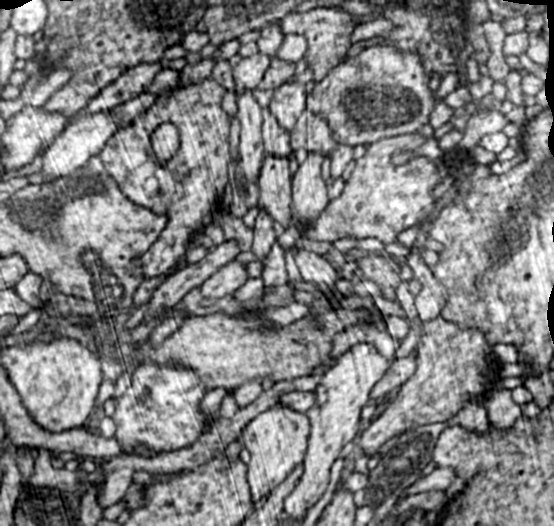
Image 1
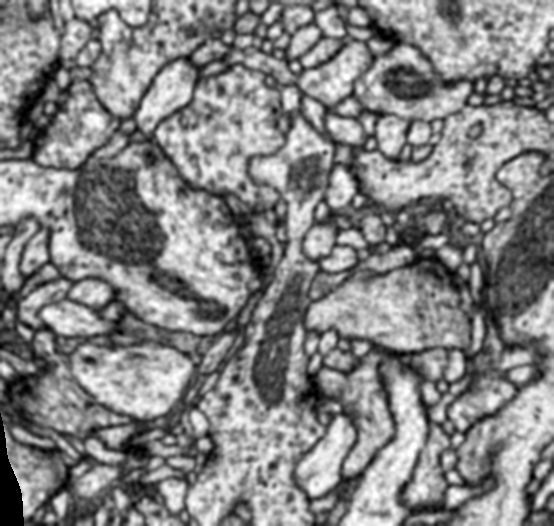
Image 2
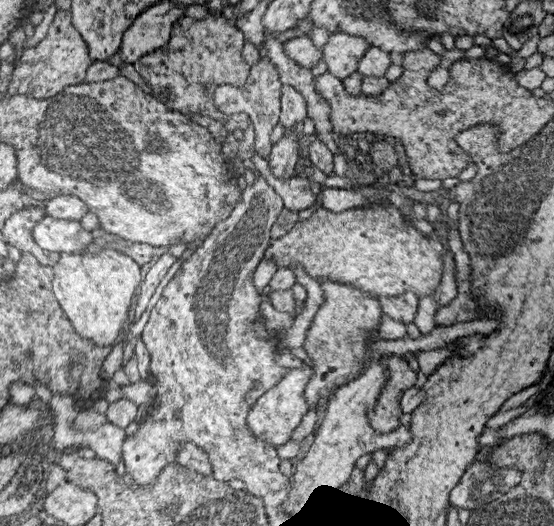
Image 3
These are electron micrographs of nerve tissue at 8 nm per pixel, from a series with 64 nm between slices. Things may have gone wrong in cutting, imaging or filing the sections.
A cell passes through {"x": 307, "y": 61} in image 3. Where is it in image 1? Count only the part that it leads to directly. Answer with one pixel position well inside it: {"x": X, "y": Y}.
{"x": 275, "y": 141}

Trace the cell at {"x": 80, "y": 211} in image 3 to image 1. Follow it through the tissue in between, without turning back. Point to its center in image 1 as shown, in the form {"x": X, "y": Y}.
{"x": 28, "y": 289}

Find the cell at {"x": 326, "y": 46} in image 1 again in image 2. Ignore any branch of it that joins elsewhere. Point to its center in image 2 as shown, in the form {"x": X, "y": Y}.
{"x": 359, "y": 17}

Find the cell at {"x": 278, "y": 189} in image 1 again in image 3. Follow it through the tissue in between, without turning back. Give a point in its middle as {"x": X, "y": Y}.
{"x": 485, "y": 94}

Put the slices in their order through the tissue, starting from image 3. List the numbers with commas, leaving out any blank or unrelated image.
3, 2, 1

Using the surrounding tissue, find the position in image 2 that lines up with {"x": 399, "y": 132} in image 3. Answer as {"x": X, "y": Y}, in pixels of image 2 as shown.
{"x": 445, "y": 186}

